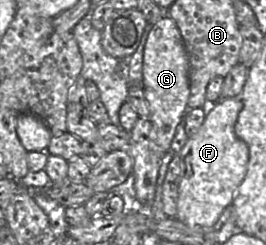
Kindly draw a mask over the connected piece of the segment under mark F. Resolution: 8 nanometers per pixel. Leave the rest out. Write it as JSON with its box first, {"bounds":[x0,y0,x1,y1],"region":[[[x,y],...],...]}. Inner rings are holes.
{"bounds":[176,96,249,228],"region":[[[239,96],[205,103],[205,119],[198,132],[180,151],[181,181],[176,218],[189,227],[213,228],[224,209],[231,205],[249,161],[248,145],[235,133],[243,102]]]}

